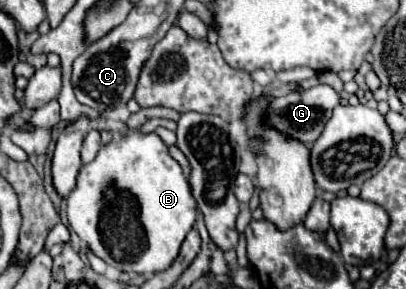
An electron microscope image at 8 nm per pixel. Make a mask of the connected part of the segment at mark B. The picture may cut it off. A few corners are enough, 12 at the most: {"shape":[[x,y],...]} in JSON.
{"shape":[[157,133],[81,167],[71,229],[105,263],[171,267],[197,203]]}

